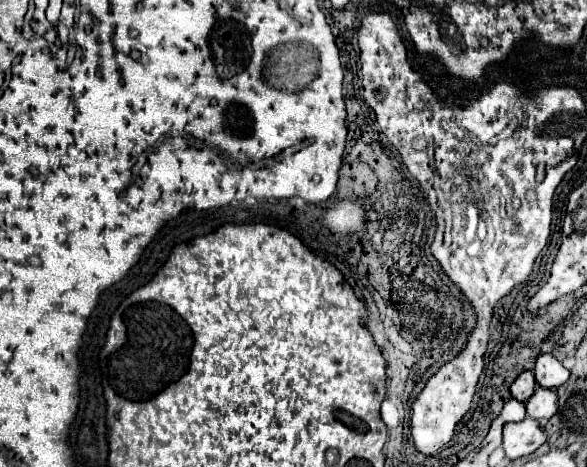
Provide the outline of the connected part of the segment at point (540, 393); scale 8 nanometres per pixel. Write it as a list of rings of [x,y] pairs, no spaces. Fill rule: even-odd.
[[[536,387],[534,395],[526,401],[526,415],[534,419],[550,419],[558,411],[558,395],[554,389]]]

